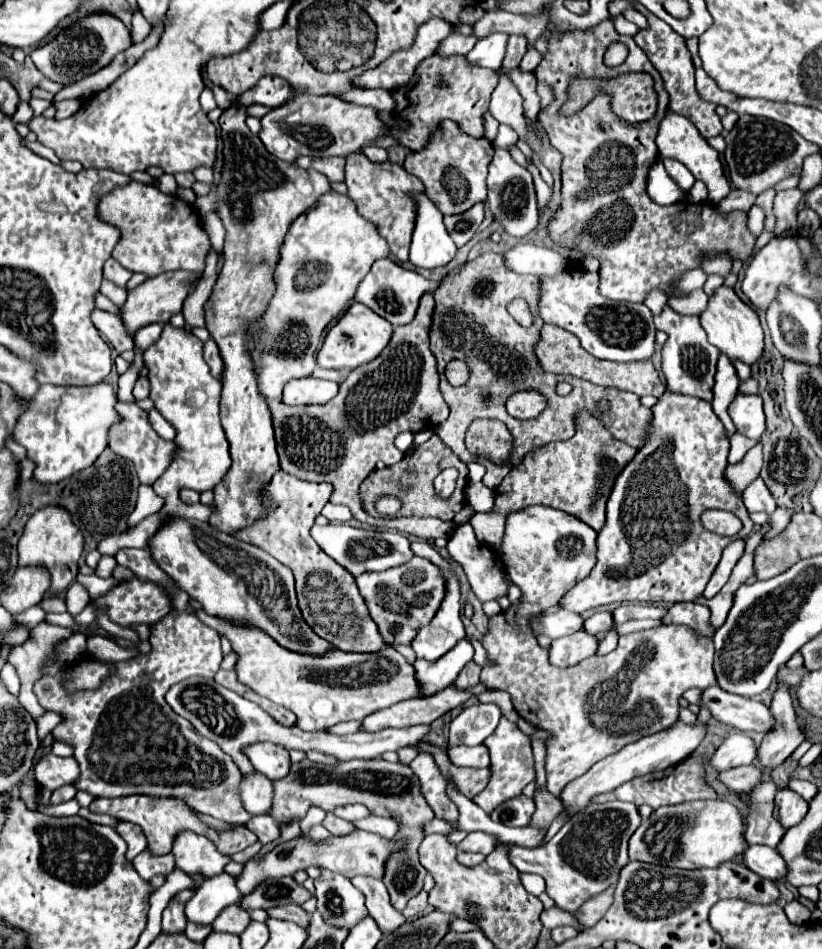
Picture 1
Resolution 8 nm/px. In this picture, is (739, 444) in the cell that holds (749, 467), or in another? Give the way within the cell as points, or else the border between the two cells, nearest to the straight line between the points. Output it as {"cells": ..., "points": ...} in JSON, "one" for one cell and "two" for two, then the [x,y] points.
{"cells":"two","points":[[728,466],[738,464],[738,462],[741,462],[744,459],[746,452],[748,452],[750,448],[753,448],[757,444],[757,441]]}

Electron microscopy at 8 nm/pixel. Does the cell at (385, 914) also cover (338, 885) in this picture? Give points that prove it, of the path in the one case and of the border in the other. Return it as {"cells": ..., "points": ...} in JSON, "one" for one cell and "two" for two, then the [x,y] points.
{"cells":"two","points":[[351,879],[352,884],[356,888],[358,888],[358,890],[360,890],[360,892],[365,896],[365,905],[368,909],[369,915]]}

